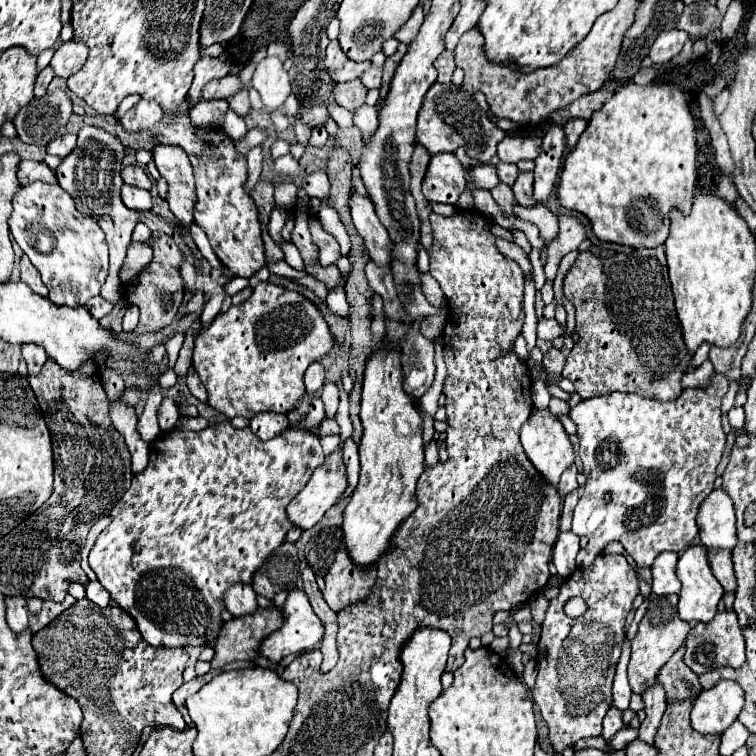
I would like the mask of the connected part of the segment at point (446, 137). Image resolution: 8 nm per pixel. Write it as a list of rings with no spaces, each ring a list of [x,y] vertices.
[[[434,83],[422,103],[422,109],[418,113],[418,129],[416,129],[416,141],[424,145],[432,155],[450,151],[454,153],[458,147],[466,147],[466,153],[474,159],[480,159],[480,163],[488,163],[496,155],[496,145],[506,137],[506,131],[498,129],[488,115],[480,109],[472,93],[464,91],[460,85],[444,85]]]

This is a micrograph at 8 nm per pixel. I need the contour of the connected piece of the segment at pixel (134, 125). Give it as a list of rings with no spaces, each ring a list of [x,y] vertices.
[[[140,101],[138,105],[134,105],[122,119],[122,127],[130,133],[140,133],[140,131],[148,131],[148,129],[156,129],[158,123],[162,121],[164,111],[158,103],[154,101]]]

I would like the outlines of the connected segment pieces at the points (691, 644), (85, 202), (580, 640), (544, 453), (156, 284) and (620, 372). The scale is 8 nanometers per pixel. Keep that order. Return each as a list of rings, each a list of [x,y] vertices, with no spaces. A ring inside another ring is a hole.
[[[724,611],[718,613],[714,617],[714,621],[710,623],[696,623],[686,639],[686,655],[684,655],[684,663],[698,675],[708,673],[710,669],[718,669],[718,667],[742,667],[744,663],[744,637],[742,637],[742,629],[738,625],[738,617],[734,611]]]
[[[84,125],[78,133],[76,149],[68,157],[64,157],[60,167],[56,169],[58,185],[64,191],[68,191],[70,197],[74,197],[74,203],[78,205],[78,209],[82,209],[82,213],[92,217],[102,227],[102,231],[106,235],[106,243],[110,249],[110,273],[106,277],[106,283],[102,285],[100,295],[112,303],[116,303],[122,295],[122,283],[118,279],[118,271],[120,271],[122,261],[126,257],[126,249],[132,241],[132,231],[134,231],[136,223],[140,221],[140,217],[162,219],[156,213],[140,213],[136,209],[128,209],[122,203],[122,197],[120,197],[122,157],[124,157],[124,147],[114,135],[106,133],[104,129]]]
[[[600,553],[594,559],[592,567],[576,569],[572,577],[560,587],[560,595],[550,601],[546,619],[542,623],[542,637],[538,641],[538,679],[536,685],[532,687],[532,699],[540,707],[540,713],[548,723],[550,741],[556,755],[562,755],[562,751],[566,747],[572,747],[578,739],[602,735],[602,719],[612,705],[612,679],[624,643],[624,621],[638,595],[640,595],[638,577],[628,559],[624,555]],[[570,597],[586,599],[588,609],[584,615],[576,619],[566,617],[562,607]]]
[[[534,411],[530,415],[530,421],[526,425],[522,425],[520,429],[520,441],[522,441],[522,447],[528,455],[528,459],[532,461],[532,465],[540,471],[540,475],[550,483],[550,485],[558,485],[560,481],[560,475],[574,465],[574,447],[570,443],[570,437],[568,433],[564,431],[562,423],[548,411]]]
[[[162,231],[152,233],[150,245],[154,247],[154,261],[140,273],[136,283],[126,287],[128,301],[140,307],[140,325],[142,325],[140,333],[152,333],[152,331],[160,331],[168,327],[176,319],[178,309],[182,305],[182,297],[184,297],[184,285],[182,285],[179,270],[183,254],[178,245],[174,243],[170,235]]]
[[[664,247],[636,249],[634,255],[628,257],[622,273],[618,267],[612,269],[606,269],[606,265],[594,253],[582,251],[564,277],[564,295],[576,307],[576,333],[580,341],[568,355],[562,375],[574,383],[576,393],[582,399],[606,395],[612,391],[626,391],[656,401],[674,401],[684,391],[682,377],[690,369],[692,355],[686,349],[682,325],[676,315]]]

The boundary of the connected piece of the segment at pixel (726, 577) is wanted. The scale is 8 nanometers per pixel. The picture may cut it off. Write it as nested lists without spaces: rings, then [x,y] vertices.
[[[710,553],[710,565],[714,569],[714,575],[722,583],[726,593],[736,591],[736,573],[734,573],[734,563],[732,563],[732,553]]]

